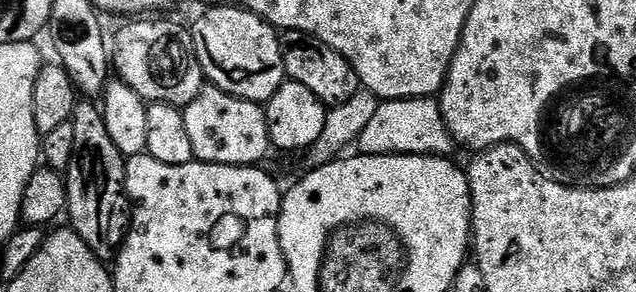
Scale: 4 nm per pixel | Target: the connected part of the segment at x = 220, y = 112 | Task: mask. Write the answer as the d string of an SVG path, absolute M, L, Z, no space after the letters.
M212 85L201 88L201 92L193 101L183 108L187 137L191 137L193 158L198 163L218 163L232 167L252 167L260 164L270 154L269 126L262 104L252 103L234 95L228 95L223 89Z

